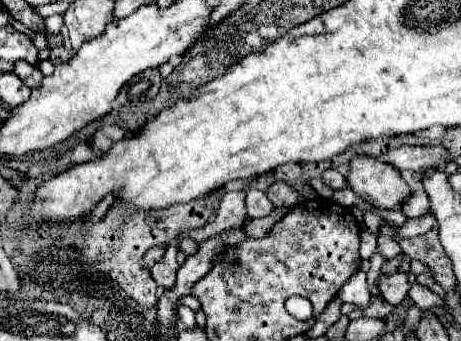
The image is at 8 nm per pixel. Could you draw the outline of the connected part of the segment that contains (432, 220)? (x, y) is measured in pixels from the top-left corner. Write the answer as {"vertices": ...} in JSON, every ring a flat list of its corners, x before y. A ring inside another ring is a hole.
{"vertices":[[428,211,428,213,422,215,422,217,416,217,416,219,406,219,406,223,398,229,396,239,400,239,400,237,416,237,416,235,422,235,422,233,430,231,434,225,436,225,436,217,434,217,432,211]]}

